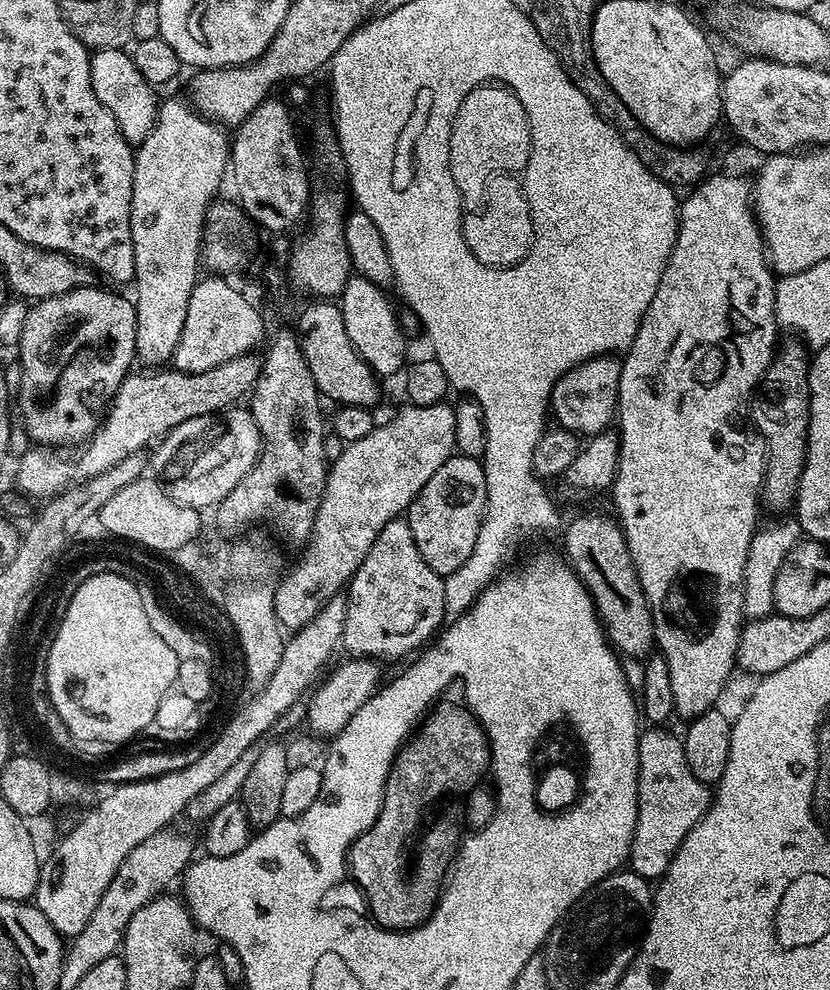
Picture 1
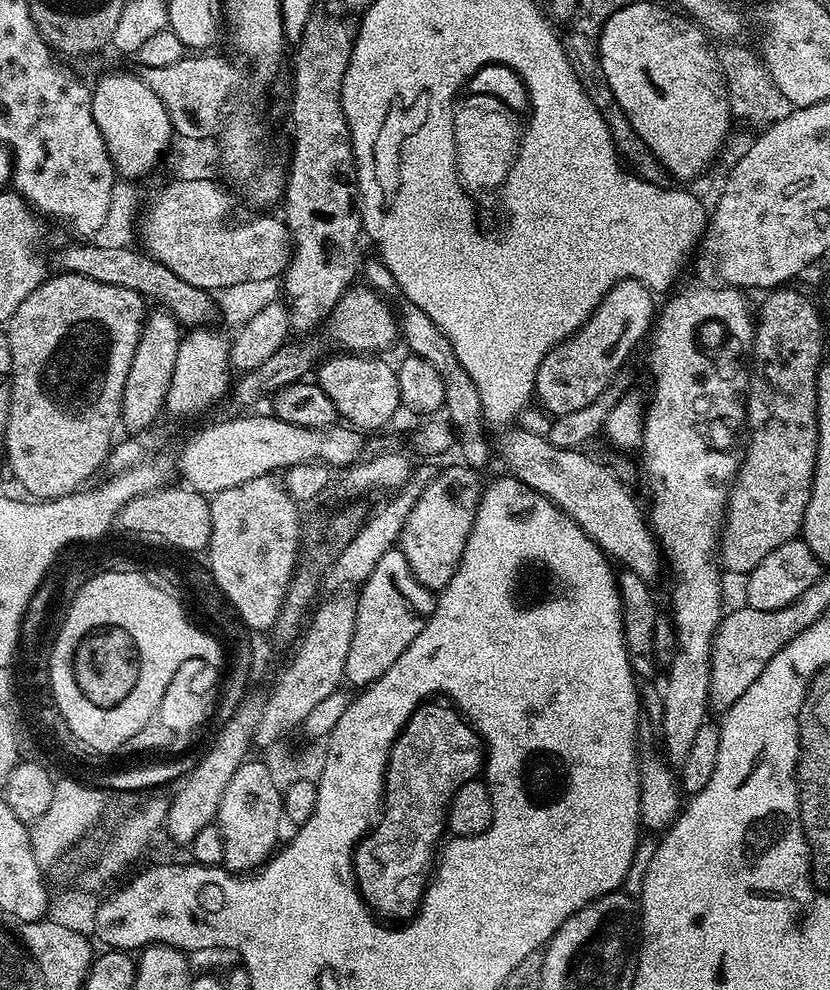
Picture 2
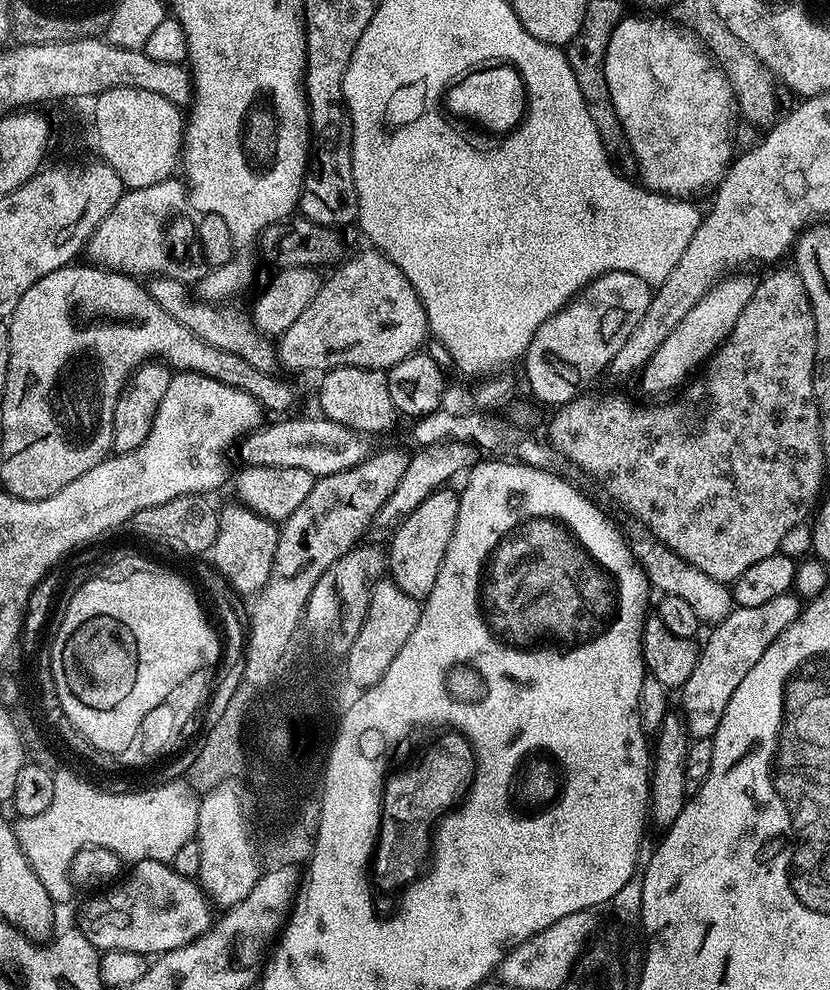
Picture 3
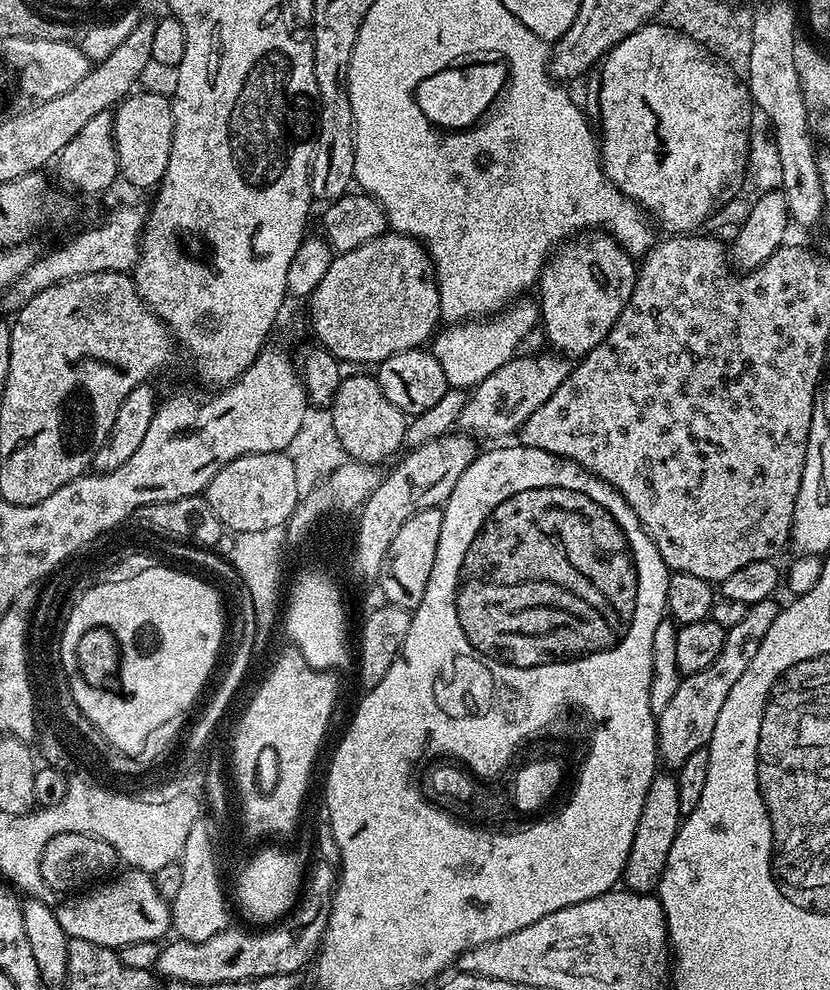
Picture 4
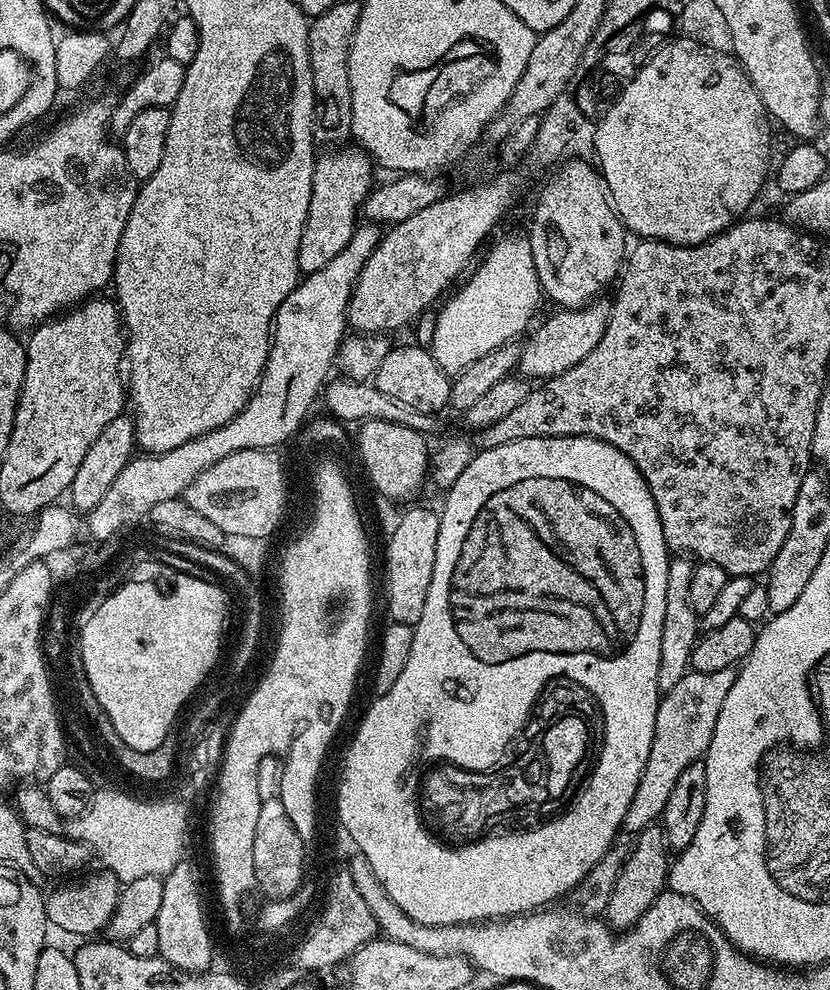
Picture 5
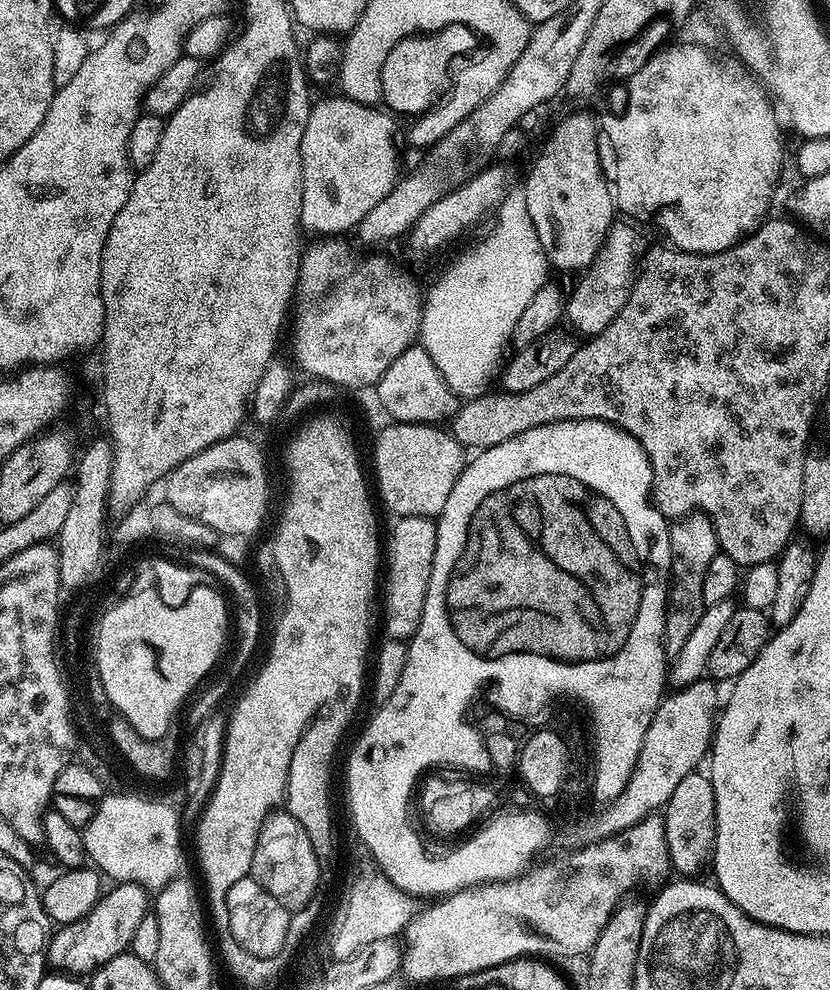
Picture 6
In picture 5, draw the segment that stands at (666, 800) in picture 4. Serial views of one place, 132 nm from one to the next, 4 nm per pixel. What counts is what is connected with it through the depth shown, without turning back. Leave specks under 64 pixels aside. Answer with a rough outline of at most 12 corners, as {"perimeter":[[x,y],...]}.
{"perimeter":[[664,829],[635,833],[606,920],[633,928],[666,890]]}

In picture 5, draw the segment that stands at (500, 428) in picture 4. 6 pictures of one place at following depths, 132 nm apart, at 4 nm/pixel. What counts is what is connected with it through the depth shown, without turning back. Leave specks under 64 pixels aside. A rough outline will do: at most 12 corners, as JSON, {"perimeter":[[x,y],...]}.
{"perimeter":[[597,298],[556,310],[523,341],[519,375],[543,382],[578,366],[606,334]]}

